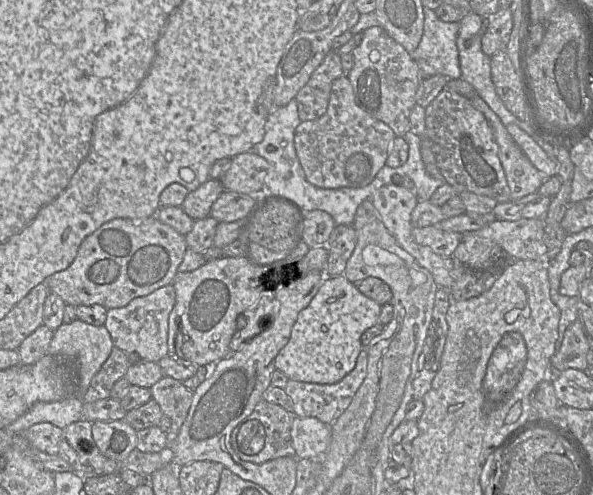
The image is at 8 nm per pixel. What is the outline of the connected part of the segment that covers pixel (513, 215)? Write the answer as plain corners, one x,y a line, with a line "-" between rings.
538,191
518,200
497,203
493,209
496,220
517,221
520,219
543,219
552,198
541,195

